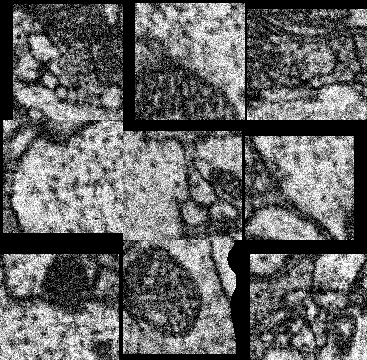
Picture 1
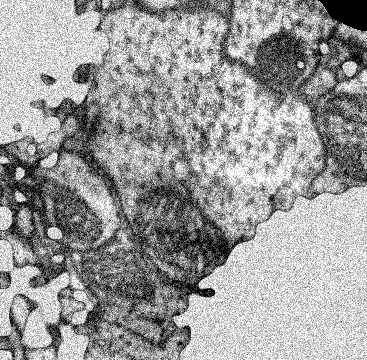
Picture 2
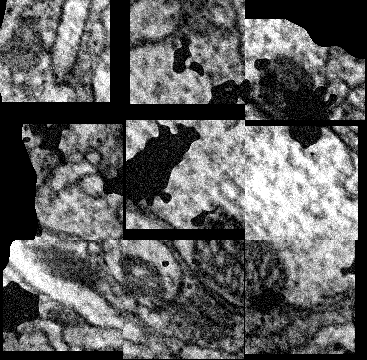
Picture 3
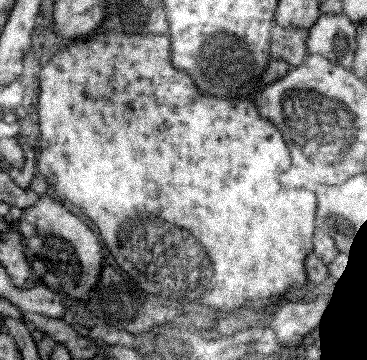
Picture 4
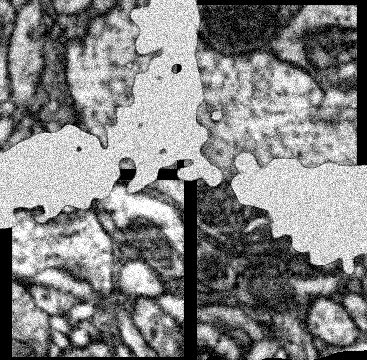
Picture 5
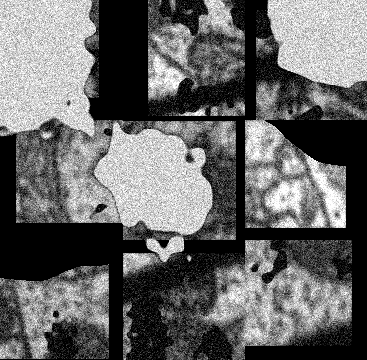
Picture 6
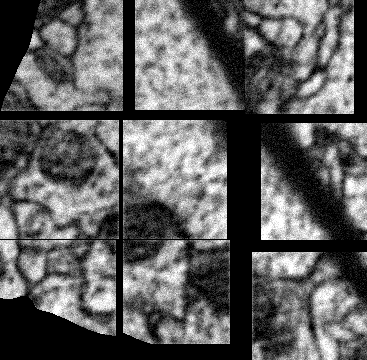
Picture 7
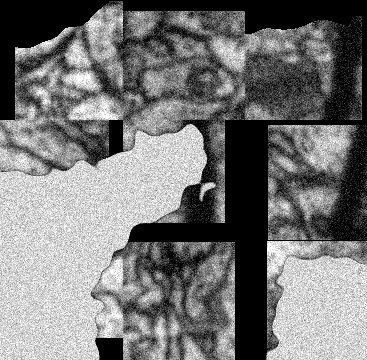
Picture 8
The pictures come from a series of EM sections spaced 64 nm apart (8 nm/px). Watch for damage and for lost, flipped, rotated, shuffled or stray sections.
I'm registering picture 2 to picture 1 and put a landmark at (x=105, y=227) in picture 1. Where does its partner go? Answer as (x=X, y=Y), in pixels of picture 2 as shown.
(x=163, y=103)

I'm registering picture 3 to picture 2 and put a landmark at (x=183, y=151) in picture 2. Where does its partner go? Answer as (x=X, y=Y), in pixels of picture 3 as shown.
(x=224, y=168)

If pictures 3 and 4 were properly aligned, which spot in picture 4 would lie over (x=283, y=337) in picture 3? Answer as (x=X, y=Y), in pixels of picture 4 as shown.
(x=203, y=331)

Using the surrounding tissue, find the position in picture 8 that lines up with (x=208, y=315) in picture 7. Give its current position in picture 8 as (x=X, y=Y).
(x=273, y=46)

